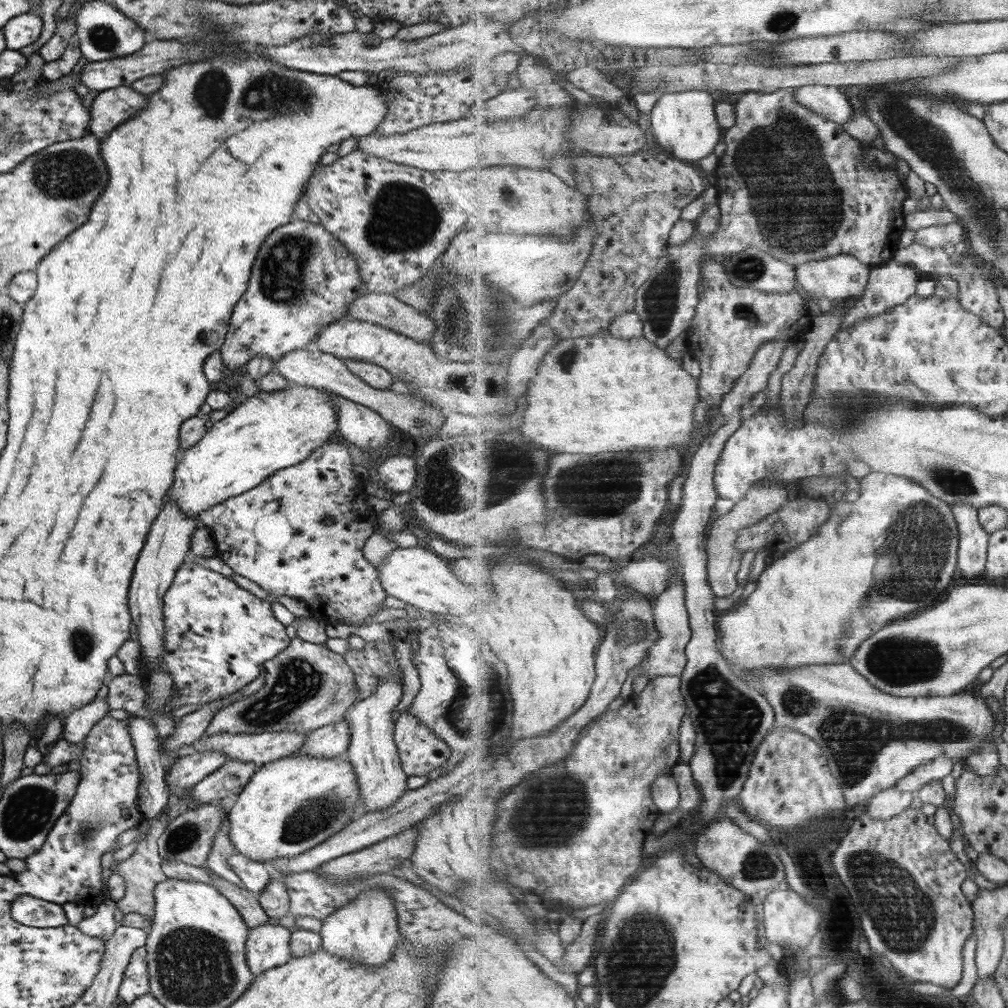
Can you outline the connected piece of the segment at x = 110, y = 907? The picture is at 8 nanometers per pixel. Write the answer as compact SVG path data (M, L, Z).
M112 900L103 902L96 907L96 912L93 915L83 917L76 927L85 936L101 938L101 940L107 941L119 925L113 917L115 908L116 903Z

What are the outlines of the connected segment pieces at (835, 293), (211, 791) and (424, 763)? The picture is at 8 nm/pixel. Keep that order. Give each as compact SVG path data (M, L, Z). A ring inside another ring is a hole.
M838 255L819 262L811 262L796 265L798 289L808 297L824 296L832 304L855 304L864 294L868 287L870 272L873 267L860 262L852 255Z
M229 760L215 772L197 781L191 788L189 798L198 804L217 802L227 794L238 794L255 772L253 762Z
M403 709L394 720L392 737L396 746L400 767L407 776L426 776L438 766L444 766L450 756L450 748L413 715Z

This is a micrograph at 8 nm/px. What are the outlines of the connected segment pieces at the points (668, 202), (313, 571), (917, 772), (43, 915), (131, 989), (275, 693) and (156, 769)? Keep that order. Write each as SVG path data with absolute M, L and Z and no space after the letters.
M647 150L637 152L635 155L619 155L619 156L607 156L605 158L599 155L593 154L577 154L571 156L564 156L559 160L559 164L553 168L553 162L551 162L551 172L557 172L556 175L560 176L569 186L578 188L581 192L588 194L588 212L590 212L592 220L596 222L598 226L599 236L596 237L596 243L592 249L592 256L589 258L588 263L585 265L584 270L581 273L577 282L573 285L573 288L569 292L564 292L558 299L558 305L553 316L545 322L545 324L551 325L557 332L559 338L572 339L579 337L586 337L587 335L595 335L601 332L605 328L609 328L610 324L621 315L626 312L631 312L636 308L636 296L640 288L649 280L652 275L653 269L660 263L665 256L669 254L669 247L671 246L670 235L672 234L673 227L677 222L682 219L682 212L684 208L691 204L694 200L700 198L701 194L705 192L708 187L706 183L705 174L700 173L695 166L692 166L690 162L673 157L667 152L661 151L656 156L655 154L649 154Z
M328 441L299 464L283 468L257 487L206 508L196 519L213 537L215 556L234 574L255 582L269 597L287 596L301 600L307 605L310 616L331 625L338 620L354 625L385 607L381 603L386 595L379 584L376 568L362 555L363 543L375 532L378 521L371 520L364 489L357 486L349 456L345 444Z
M942 756L939 759L932 760L931 763L917 767L909 776L900 780L895 788L906 793L916 793L927 783L931 783L932 780L940 781L945 776L949 776L953 772L953 766L955 766L954 759Z
M20 894L10 902L14 921L35 928L53 928L67 925L61 905Z
M140 947L129 956L129 963L123 969L117 997L118 1001L128 1006L133 1000L148 994L148 971L145 961L145 950Z
M294 637L277 656L265 661L263 666L265 667L263 686L253 695L216 710L204 730L205 736L262 734L262 732L279 732L287 728L309 732L342 720L358 695L358 688L354 687L354 672L350 670L342 655L329 651L324 644L313 644Z
M131 716L126 721L128 722L129 737L136 754L136 763L140 774L139 788L137 789L138 809L143 819L163 817L161 812L167 806L171 792L164 781L165 770L161 764L158 750L157 731L154 731L154 726L150 723L150 720L144 717Z

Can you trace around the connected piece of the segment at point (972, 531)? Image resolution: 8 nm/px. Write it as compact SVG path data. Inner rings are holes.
M957 503L953 511L960 532L959 572L963 572L967 578L977 578L986 572L991 536L979 522L978 508Z

